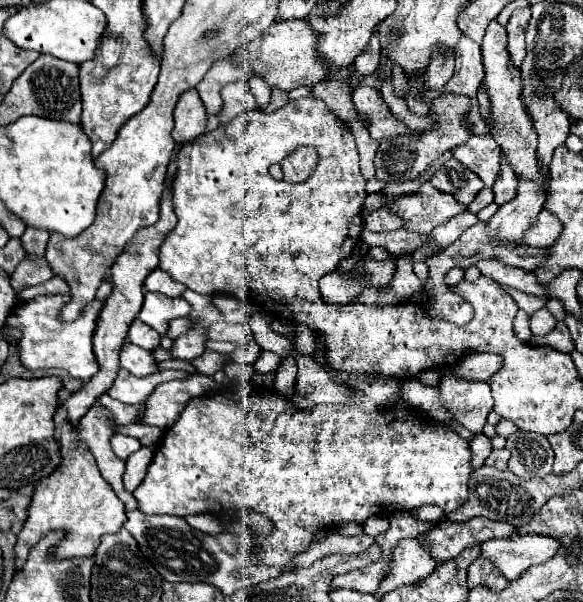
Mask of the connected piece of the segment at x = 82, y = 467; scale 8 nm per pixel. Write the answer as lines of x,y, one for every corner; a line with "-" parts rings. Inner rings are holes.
64,420
60,428
60,444
62,464
54,474
36,486
28,508
28,518
18,534
16,566
22,566
28,560
28,550
52,530
68,532
66,538
54,548
56,558
86,558
94,556
104,534
118,532
126,522
124,504
114,494
112,486
108,486
108,482
102,478
100,470
96,470
92,452
78,438
78,428
68,420

